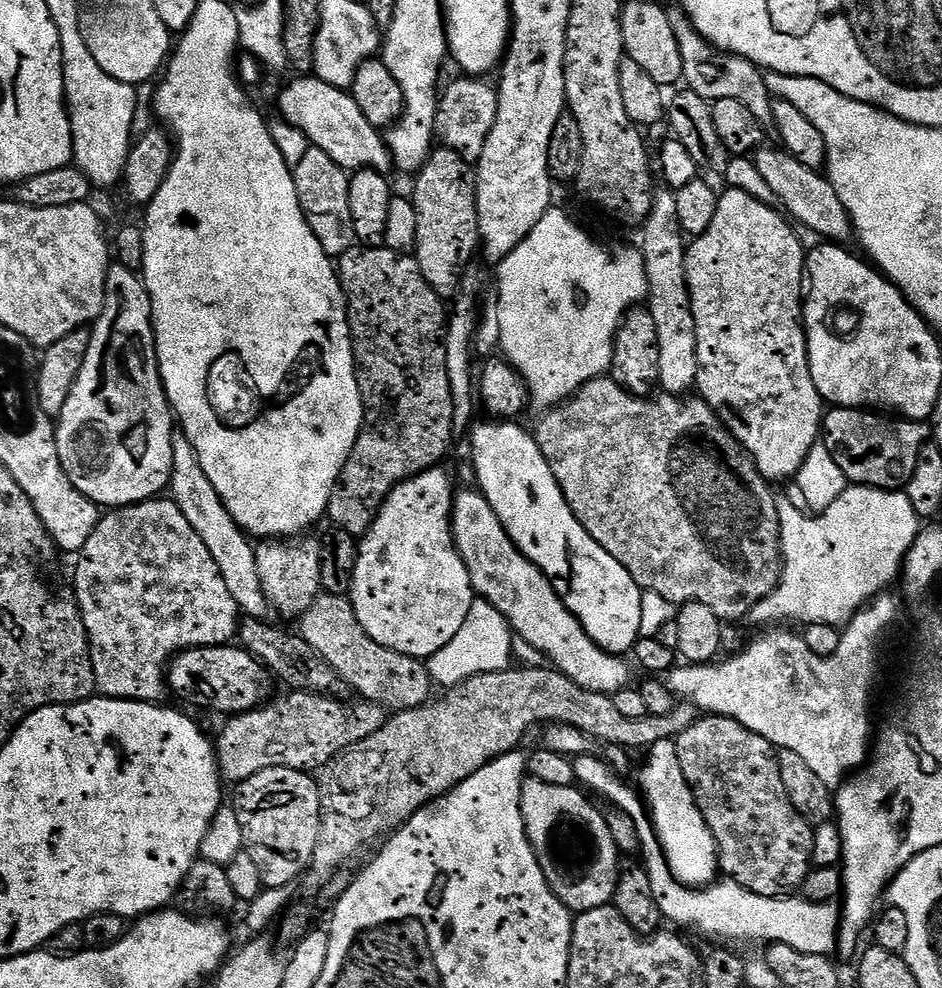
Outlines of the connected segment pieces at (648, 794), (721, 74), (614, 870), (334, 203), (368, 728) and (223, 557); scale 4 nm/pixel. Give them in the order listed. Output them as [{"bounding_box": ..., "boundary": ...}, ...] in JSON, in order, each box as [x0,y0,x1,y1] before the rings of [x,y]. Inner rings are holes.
[{"bounding_box":[639,740,720,888],"boundary":[[[659,740],[654,747],[647,749],[645,756],[648,757],[640,768],[639,791],[652,828],[660,839],[660,849],[677,882],[687,888],[703,888],[717,879],[720,858],[710,826],[706,826],[706,818],[702,818],[702,810],[698,810],[694,794],[686,782],[686,774],[682,774],[676,741]]]},{"bounding_box":[668,7,776,129],"boundary":[[[669,7],[668,18],[670,27],[674,30],[674,38],[678,38],[678,50],[682,53],[683,83],[687,91],[698,94],[703,100],[709,102],[722,98],[734,98],[734,102],[742,102],[742,106],[746,106],[746,110],[750,110],[750,114],[758,118],[758,122],[764,129],[775,129],[776,123],[772,113],[774,97],[768,91],[764,81],[765,73],[741,56],[731,56],[728,52],[720,52],[706,43],[683,8]]]},{"bounding_box":[518,778,622,914],"boundary":[[[531,778],[525,779],[518,793],[524,829],[548,889],[573,914],[609,907],[622,871],[622,856],[608,829],[605,813],[600,813],[587,798],[579,787],[550,786]]]},{"bounding_box":[292,147,356,258],"boundary":[[[309,147],[307,154],[292,168],[292,181],[298,194],[298,202],[302,206],[304,220],[314,230],[314,238],[322,242],[322,250],[326,255],[339,258],[346,250],[354,246],[356,235],[350,222],[350,186],[349,173],[330,158],[322,150]]]},{"bounding_box":[215,690,386,785],"boundary":[[[292,690],[287,694],[289,696],[284,696],[281,700],[273,699],[253,711],[233,715],[229,719],[232,721],[221,730],[220,737],[215,737],[216,763],[220,765],[220,775],[225,781],[232,780],[233,785],[238,785],[246,778],[258,774],[258,770],[271,768],[289,768],[309,774],[315,773],[315,768],[323,769],[331,764],[349,745],[362,742],[378,730],[382,730],[386,722],[385,709],[379,704],[356,702],[360,704],[352,704],[347,708],[343,704],[343,699],[319,692]]]},{"bounding_box":[170,430,270,618],"boundary":[[[183,430],[173,431],[172,445],[174,446],[174,466],[170,499],[176,503],[178,510],[182,510],[182,514],[186,514],[186,522],[194,526],[194,530],[198,532],[198,538],[206,542],[206,550],[210,550],[214,562],[218,562],[218,570],[226,582],[226,590],[230,590],[241,613],[248,618],[267,617],[270,609],[268,599],[262,594],[262,588],[258,582],[255,547],[250,543],[244,529],[236,525],[234,518],[226,510],[218,490],[214,490],[214,482],[206,478],[206,470],[202,470],[202,462],[198,462],[198,454],[194,446],[190,446],[190,438],[186,438]]]}]

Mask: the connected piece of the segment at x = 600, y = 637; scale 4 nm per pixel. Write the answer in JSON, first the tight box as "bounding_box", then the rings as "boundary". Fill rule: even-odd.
{"bounding_box":[471,422,644,654],"boundary":[[[516,422],[477,423],[471,429],[472,464],[476,467],[478,491],[490,502],[498,522],[506,530],[508,537],[514,542],[523,556],[552,583],[552,589],[560,595],[564,604],[572,611],[574,618],[584,628],[588,637],[604,652],[613,654],[631,653],[640,639],[642,626],[642,598],[644,592],[630,578],[628,571],[618,562],[618,558],[610,558],[590,534],[574,518],[554,474],[550,470],[550,462],[542,458],[542,450],[538,446],[535,435],[524,428],[519,428]]]}

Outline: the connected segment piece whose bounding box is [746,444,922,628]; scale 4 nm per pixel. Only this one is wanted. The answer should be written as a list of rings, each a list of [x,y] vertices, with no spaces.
[[[817,444],[812,448],[810,454],[807,455],[806,462],[799,468],[794,482],[800,486],[805,499],[807,499],[810,512],[823,512],[820,516],[812,518],[813,516],[799,512],[798,509],[793,507],[790,501],[785,498],[777,501],[777,508],[779,510],[780,522],[780,549],[782,565],[780,580],[778,586],[762,600],[758,602],[758,606],[754,606],[754,610],[748,613],[746,620],[747,623],[752,624],[768,624],[770,622],[780,622],[782,620],[794,620],[802,622],[803,625],[818,624],[818,625],[834,625],[836,627],[845,627],[849,621],[853,619],[860,612],[861,608],[865,607],[870,601],[874,600],[876,596],[881,595],[887,588],[885,588],[895,577],[899,577],[903,560],[908,555],[909,549],[912,548],[913,542],[919,536],[922,530],[920,517],[917,515],[913,506],[910,505],[910,500],[907,493],[902,490],[891,490],[866,487],[864,485],[851,485],[848,487],[845,475],[839,469],[837,462],[831,458],[830,452],[822,444]]]

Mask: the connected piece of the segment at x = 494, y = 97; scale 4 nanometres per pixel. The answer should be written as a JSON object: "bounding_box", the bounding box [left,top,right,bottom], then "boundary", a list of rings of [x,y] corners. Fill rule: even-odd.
{"bounding_box":[435,78,498,166],"boundary":[[[460,78],[453,84],[445,83],[439,93],[440,105],[436,111],[435,139],[443,147],[457,152],[461,159],[473,166],[479,164],[482,150],[486,150],[486,138],[494,130],[498,118],[498,92],[480,78]]]}

